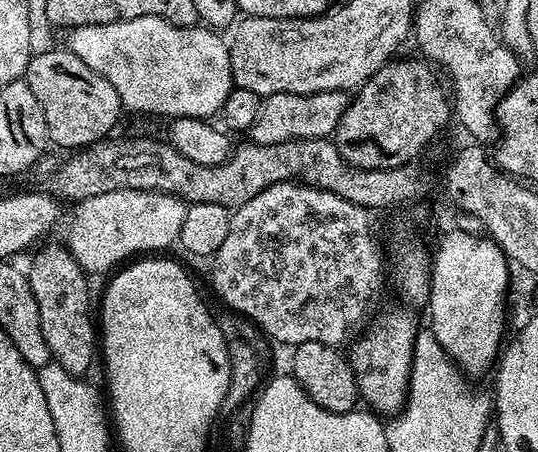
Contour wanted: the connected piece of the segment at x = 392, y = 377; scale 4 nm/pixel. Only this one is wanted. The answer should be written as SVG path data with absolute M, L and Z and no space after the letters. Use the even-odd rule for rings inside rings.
M393 307L379 315L360 332L359 337L352 340L347 358L353 366L357 393L366 403L364 406L382 416L392 417L404 408L405 398L409 395L409 378L419 324L416 313L409 307Z

